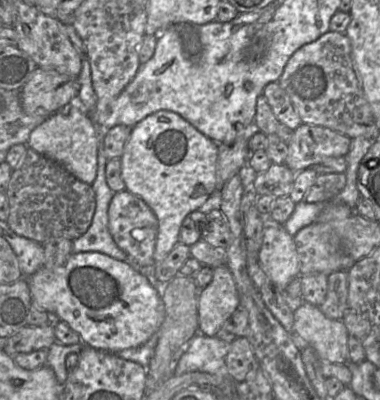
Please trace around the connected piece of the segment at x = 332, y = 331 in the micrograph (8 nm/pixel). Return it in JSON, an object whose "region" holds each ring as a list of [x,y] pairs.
{"region":[[[302,302],[294,310],[293,335],[305,340],[321,361],[347,364],[348,330],[342,320],[327,318],[318,306]]]}

